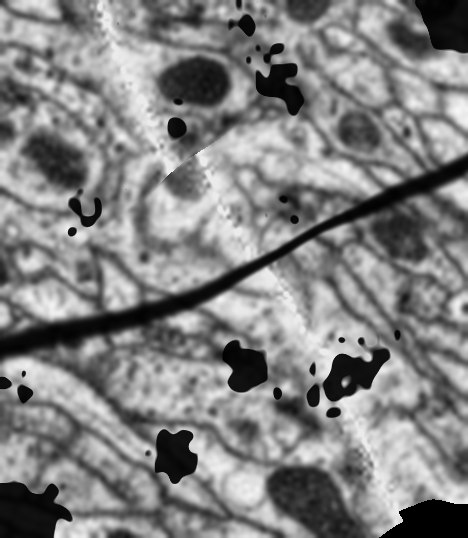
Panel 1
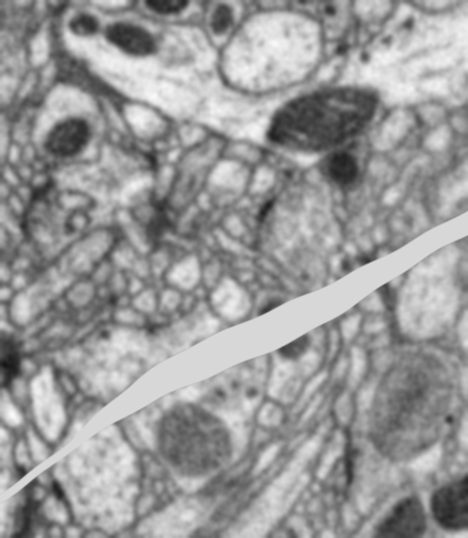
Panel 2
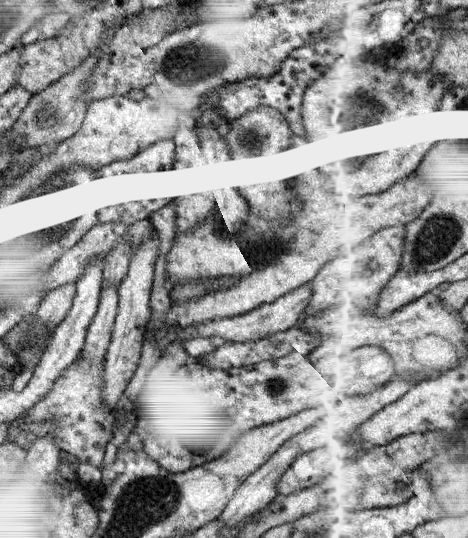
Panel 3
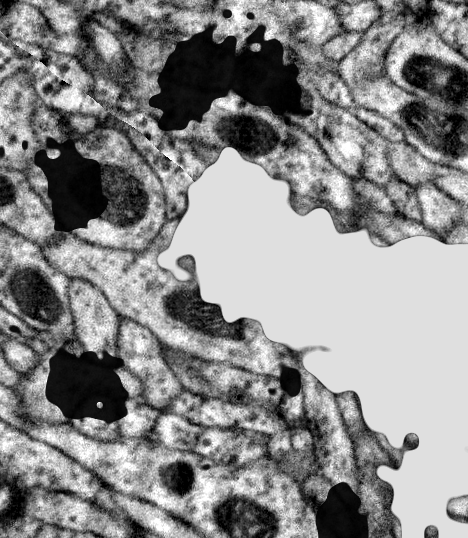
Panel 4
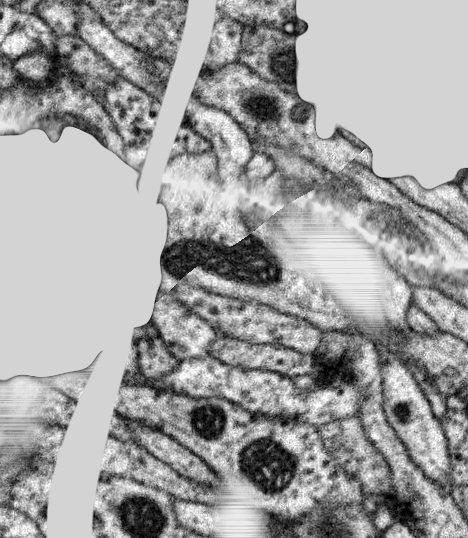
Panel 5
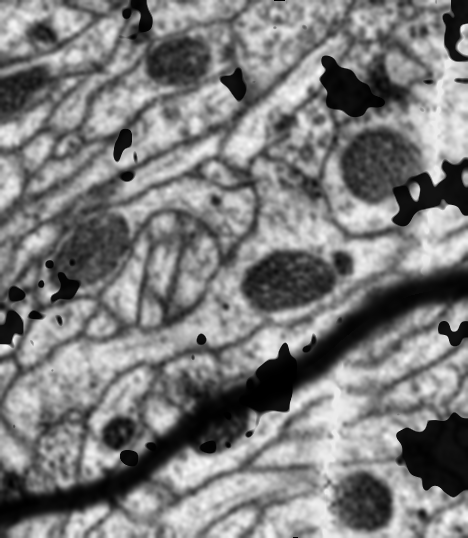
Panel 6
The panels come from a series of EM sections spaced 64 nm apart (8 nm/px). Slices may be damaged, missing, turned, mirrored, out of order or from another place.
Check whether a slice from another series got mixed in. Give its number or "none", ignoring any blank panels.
2

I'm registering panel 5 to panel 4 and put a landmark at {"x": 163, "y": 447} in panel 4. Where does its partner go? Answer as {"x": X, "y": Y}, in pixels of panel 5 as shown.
{"x": 193, "y": 391}

